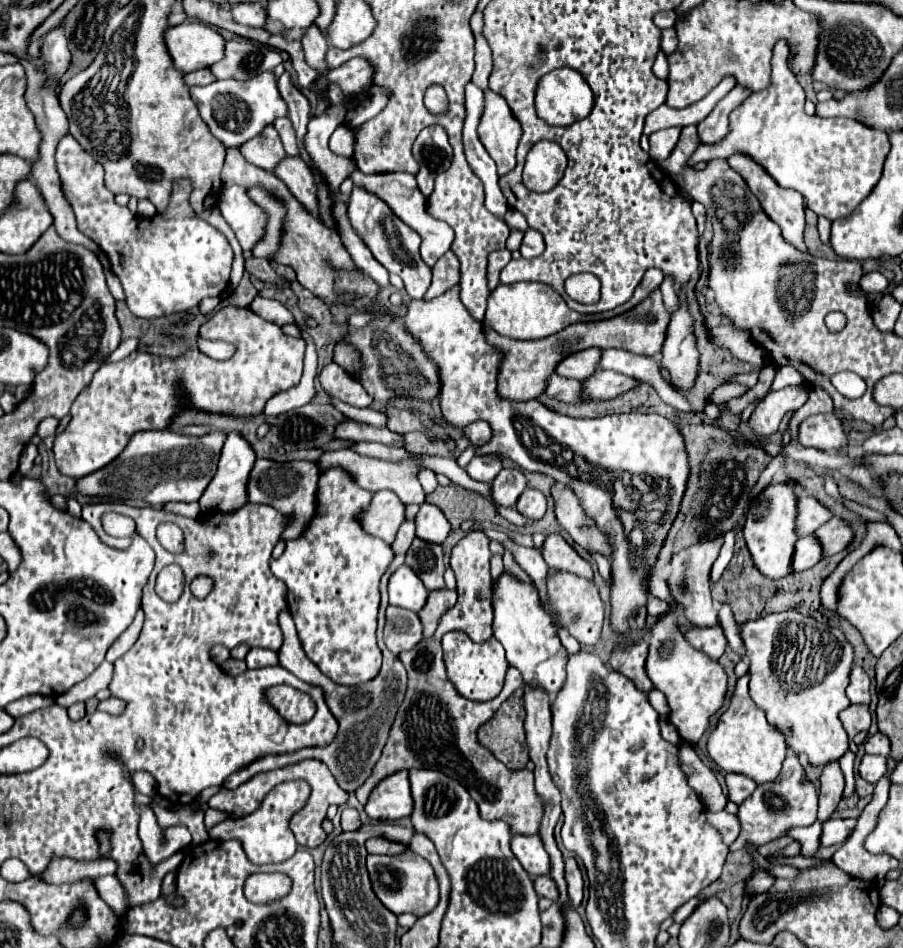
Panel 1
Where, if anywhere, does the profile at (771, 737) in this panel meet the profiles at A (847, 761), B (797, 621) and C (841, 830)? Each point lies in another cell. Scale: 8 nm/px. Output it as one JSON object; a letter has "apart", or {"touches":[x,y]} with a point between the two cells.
{"A":"apart","B":{"touches":[764,713]},"C":"apart"}

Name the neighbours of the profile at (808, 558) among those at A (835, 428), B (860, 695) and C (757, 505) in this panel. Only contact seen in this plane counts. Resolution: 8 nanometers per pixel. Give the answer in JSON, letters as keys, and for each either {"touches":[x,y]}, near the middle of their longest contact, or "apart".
{"A":"apart","B":"apart","C":{"touches":[792,554]}}

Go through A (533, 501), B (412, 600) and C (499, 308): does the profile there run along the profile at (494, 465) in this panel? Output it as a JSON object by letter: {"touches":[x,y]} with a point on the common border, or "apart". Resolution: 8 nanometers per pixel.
{"A":"apart","B":"apart","C":"apart"}

